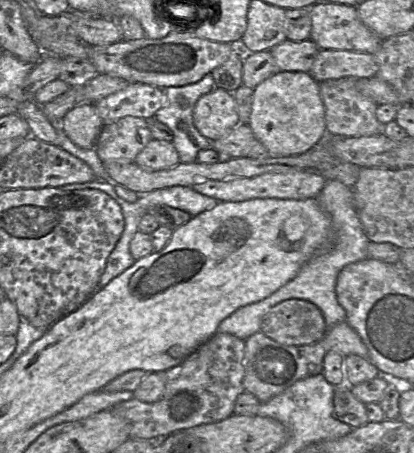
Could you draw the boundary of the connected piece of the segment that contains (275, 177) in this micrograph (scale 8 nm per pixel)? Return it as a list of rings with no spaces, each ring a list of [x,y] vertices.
[[[264,173],[247,178],[207,180],[193,185],[192,188],[203,195],[215,198],[220,202],[239,202],[255,198],[304,200],[316,198],[326,185],[327,181],[329,180],[314,173]]]

